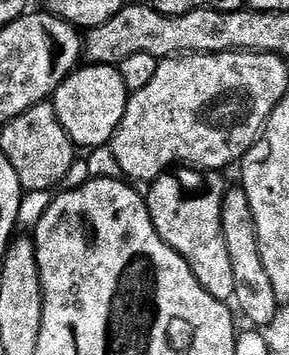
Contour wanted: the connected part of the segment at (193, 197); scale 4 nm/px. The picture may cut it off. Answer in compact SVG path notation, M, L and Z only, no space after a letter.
M164 174L150 181L148 192L145 192L147 209L151 215L157 234L168 246L193 270L197 282L205 286L213 298L224 302L235 299L233 282L233 261L229 259L229 246L225 246L225 234L221 230L221 206L228 185L223 185L222 175L215 174L211 185L204 192L186 192L183 184L172 174Z

